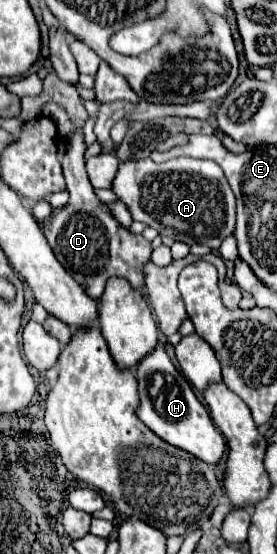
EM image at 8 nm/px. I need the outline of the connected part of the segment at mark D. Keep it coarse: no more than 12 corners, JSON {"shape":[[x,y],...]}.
{"shape":[[84,134],[68,136],[70,202],[44,220],[60,264],[96,302],[112,276],[144,292],[152,246],[96,198]]}

